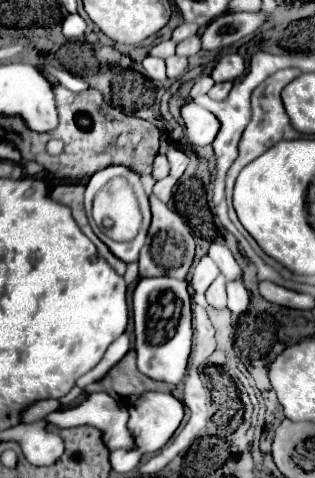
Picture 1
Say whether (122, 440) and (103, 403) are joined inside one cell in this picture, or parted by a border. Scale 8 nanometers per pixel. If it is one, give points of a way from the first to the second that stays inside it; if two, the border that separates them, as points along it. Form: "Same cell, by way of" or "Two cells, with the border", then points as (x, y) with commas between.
Same cell, by way of (119, 420)

